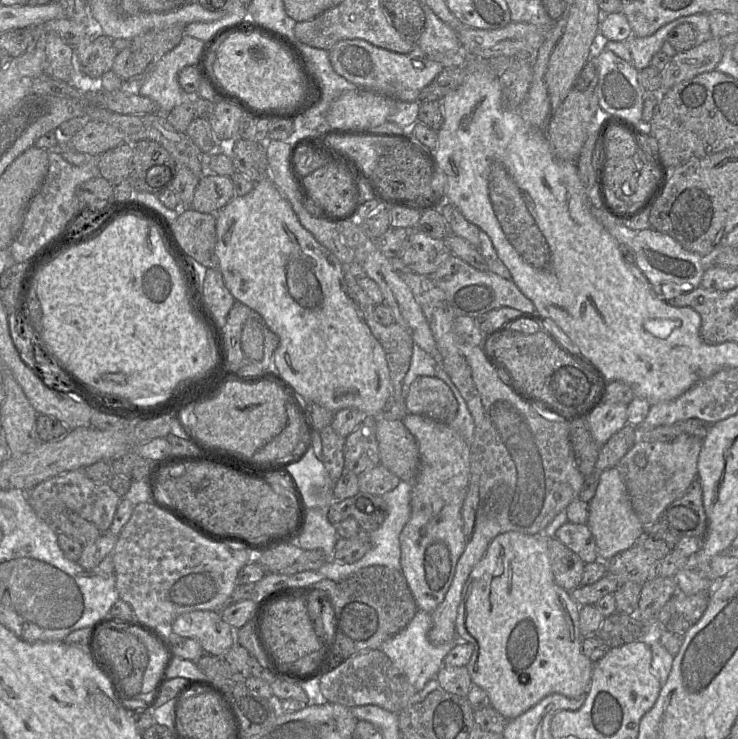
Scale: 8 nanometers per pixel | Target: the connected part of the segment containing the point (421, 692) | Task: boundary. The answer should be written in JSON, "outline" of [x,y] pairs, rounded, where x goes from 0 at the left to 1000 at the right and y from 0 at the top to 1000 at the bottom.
{"outline":[[[566,825],[554,844],[530,865],[522,867],[515,880],[528,890],[533,899],[542,905],[562,930],[564,939],[556,946],[556,954],[572,950],[584,936],[596,931],[589,917],[602,900],[602,892],[615,877],[618,867],[598,873],[585,873],[580,866],[580,855],[585,848],[584,829]]]}

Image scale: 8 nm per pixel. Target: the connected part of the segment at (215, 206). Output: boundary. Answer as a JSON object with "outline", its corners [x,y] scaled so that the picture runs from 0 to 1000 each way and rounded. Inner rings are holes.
{"outline":[[[279,234],[270,244],[257,280],[272,288],[291,290],[317,267],[312,240]]]}

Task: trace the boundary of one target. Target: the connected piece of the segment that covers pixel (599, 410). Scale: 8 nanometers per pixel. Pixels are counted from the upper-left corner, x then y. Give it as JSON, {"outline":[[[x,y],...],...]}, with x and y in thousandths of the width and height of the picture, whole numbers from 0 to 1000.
{"outline":[[[817,545],[797,560],[799,585],[813,604],[851,574],[850,555],[848,547]]]}

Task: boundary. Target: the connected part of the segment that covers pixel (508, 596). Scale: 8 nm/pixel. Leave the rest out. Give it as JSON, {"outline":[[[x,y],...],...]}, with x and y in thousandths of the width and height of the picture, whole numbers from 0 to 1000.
{"outline":[[[690,719],[675,723],[641,767],[619,824],[618,862],[621,867],[641,873],[641,885],[631,901],[641,927],[660,938],[664,954],[687,974],[703,970],[743,940],[786,945],[797,936],[805,896],[789,884],[785,824],[774,801],[756,793],[751,785],[743,727],[737,721]]]}

